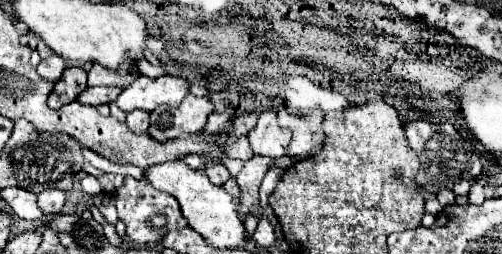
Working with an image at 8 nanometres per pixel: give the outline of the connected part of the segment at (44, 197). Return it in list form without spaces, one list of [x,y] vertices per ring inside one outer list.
[[[48,189],[48,191],[42,191],[38,195],[38,207],[42,209],[44,215],[58,215],[64,207],[64,191],[60,189]]]

